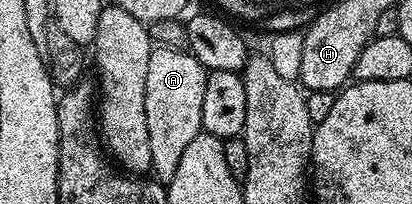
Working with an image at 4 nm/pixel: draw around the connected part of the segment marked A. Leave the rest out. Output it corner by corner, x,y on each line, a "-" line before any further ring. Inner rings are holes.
155,46
148,57
148,81
144,85
144,113
148,117
148,137
152,144
153,178
169,185
176,177
176,165
192,137
202,131
202,106
207,69
189,50

